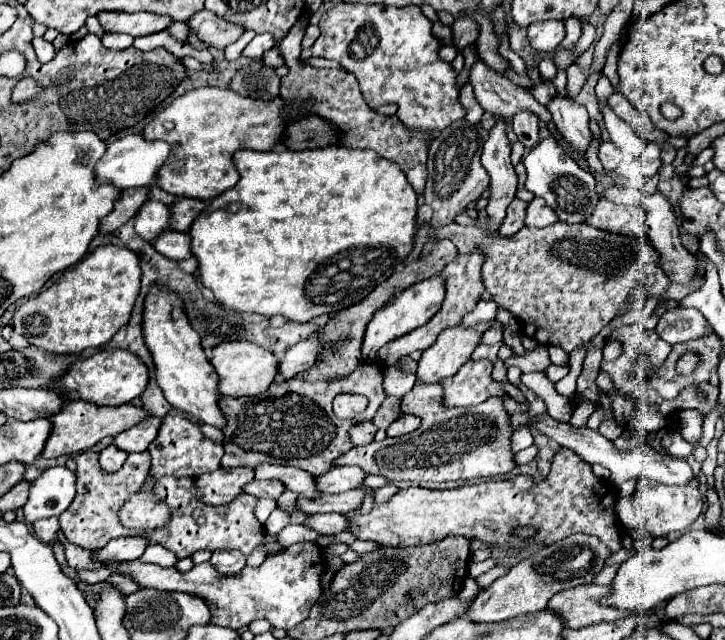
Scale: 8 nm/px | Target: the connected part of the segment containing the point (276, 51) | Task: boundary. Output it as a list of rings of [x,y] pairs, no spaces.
[[[279,41],[271,51],[267,51],[267,53],[263,55],[263,63],[273,65],[273,67],[281,67],[281,65],[285,65],[285,59],[283,59],[283,55],[281,55],[279,45],[281,45],[281,41]]]

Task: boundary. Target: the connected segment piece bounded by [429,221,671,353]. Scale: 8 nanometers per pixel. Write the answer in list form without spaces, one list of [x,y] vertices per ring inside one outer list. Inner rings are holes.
[[[449,223],[439,229],[429,229],[429,237],[451,239],[459,253],[471,253],[477,245],[481,251],[485,251],[485,265],[483,265],[483,285],[487,293],[493,297],[497,305],[503,305],[509,309],[517,321],[521,323],[521,331],[535,339],[541,345],[559,345],[567,353],[579,349],[581,345],[587,345],[621,309],[621,305],[627,301],[629,293],[637,285],[647,285],[647,291],[651,297],[661,295],[671,281],[657,265],[657,253],[651,249],[649,243],[639,243],[633,237],[613,235],[607,231],[599,231],[589,225],[569,225],[569,223],[553,223],[543,229],[523,227],[513,237],[489,237],[483,229],[477,225],[457,225]]]

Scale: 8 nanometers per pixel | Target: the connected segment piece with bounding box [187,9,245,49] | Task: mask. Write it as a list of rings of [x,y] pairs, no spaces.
[[[205,9],[193,15],[187,25],[199,35],[205,45],[211,45],[215,49],[225,49],[229,43],[235,43],[245,31],[245,27],[237,27],[235,23],[229,23]]]

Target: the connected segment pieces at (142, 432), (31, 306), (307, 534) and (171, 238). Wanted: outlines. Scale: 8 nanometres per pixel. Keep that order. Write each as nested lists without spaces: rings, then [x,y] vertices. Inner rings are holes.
[[[147,417],[143,419],[141,423],[137,423],[135,427],[119,433],[113,443],[127,451],[127,453],[133,453],[133,451],[145,451],[147,445],[157,437],[157,431],[159,431],[159,425],[161,425],[161,419],[159,417]]]
[[[115,245],[97,247],[73,269],[65,271],[59,277],[59,281],[55,281],[49,289],[17,305],[13,313],[13,331],[23,335],[31,345],[49,353],[79,355],[89,347],[101,347],[109,343],[111,337],[129,321],[135,297],[139,293],[139,277],[141,277],[139,257],[133,251],[129,251],[127,247],[115,247]]]
[[[290,524],[282,529],[276,537],[281,545],[288,547],[302,541],[317,541],[319,534],[312,529],[307,529],[303,525]]]
[[[163,231],[157,239],[151,241],[153,249],[161,255],[165,255],[167,259],[179,261],[179,259],[187,259],[191,257],[191,249],[189,249],[189,235],[187,233],[179,233],[179,231]]]

